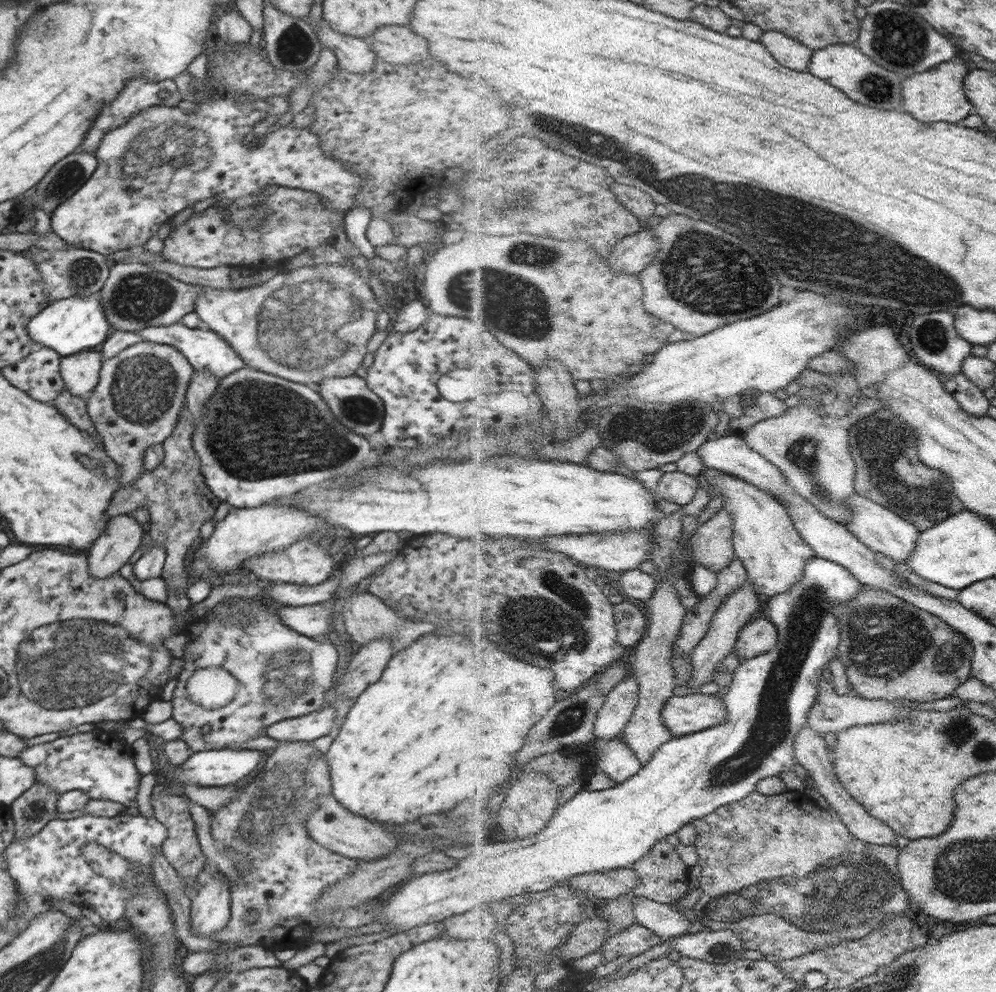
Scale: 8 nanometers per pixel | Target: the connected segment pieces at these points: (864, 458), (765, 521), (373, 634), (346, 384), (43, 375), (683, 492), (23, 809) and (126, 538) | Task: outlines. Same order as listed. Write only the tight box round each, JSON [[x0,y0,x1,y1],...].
[[851,407,964,533],[705,467,818,605],[339,591,436,652],[315,376,385,436],[1,347,66,403],[658,472,702,506],[9,784,61,839],[87,513,143,579]]

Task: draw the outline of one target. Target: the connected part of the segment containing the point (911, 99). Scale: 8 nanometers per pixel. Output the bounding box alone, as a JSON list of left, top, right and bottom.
[903,61,974,123]

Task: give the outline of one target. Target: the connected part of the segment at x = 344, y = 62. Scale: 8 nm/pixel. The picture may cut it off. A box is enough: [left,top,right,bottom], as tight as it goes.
[317,18,380,74]

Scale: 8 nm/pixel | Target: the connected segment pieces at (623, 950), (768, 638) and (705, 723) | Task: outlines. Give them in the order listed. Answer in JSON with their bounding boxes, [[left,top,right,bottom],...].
[[602,922,662,964],[736,618,779,660],[664,691,730,736]]

